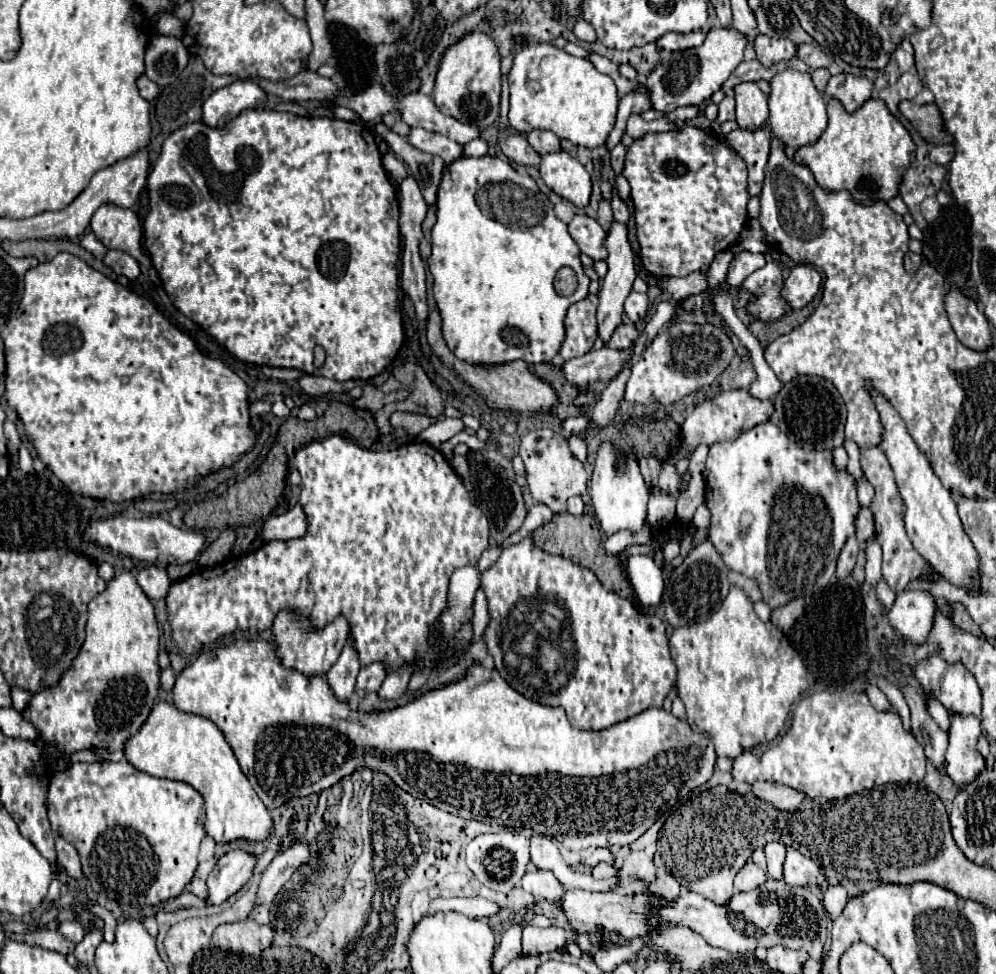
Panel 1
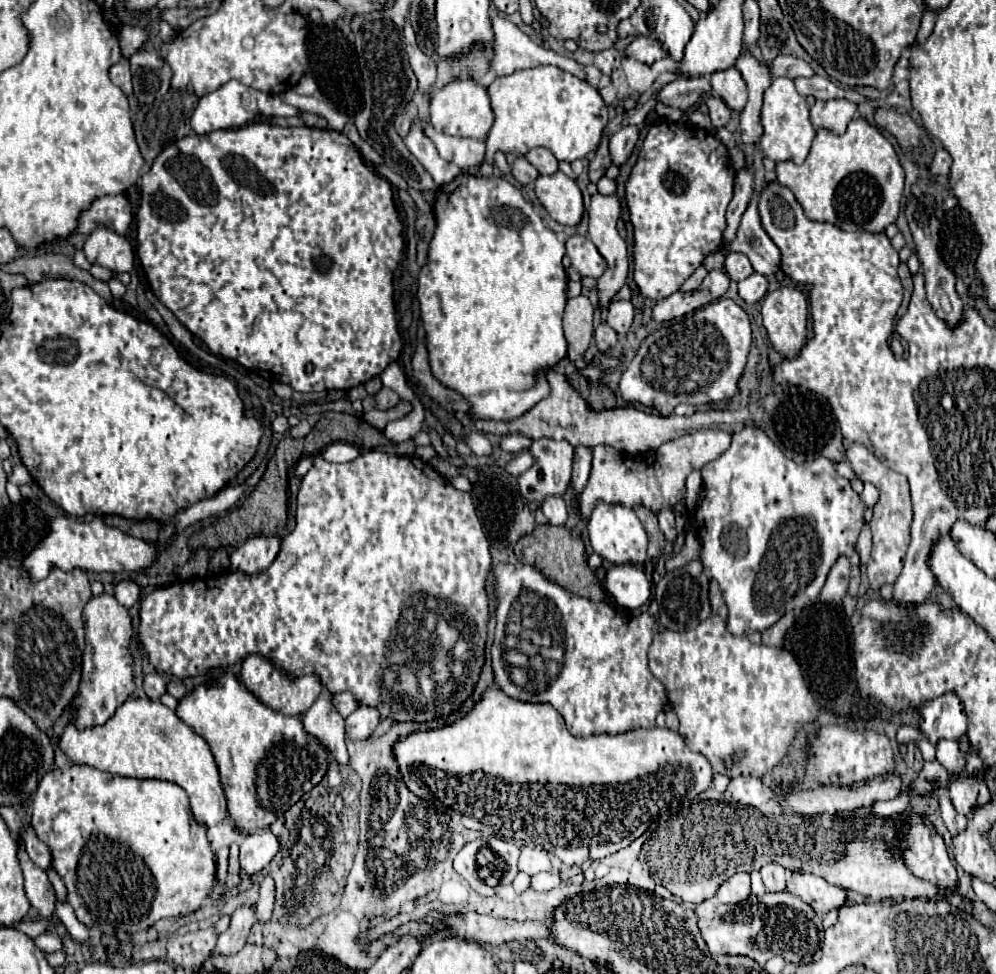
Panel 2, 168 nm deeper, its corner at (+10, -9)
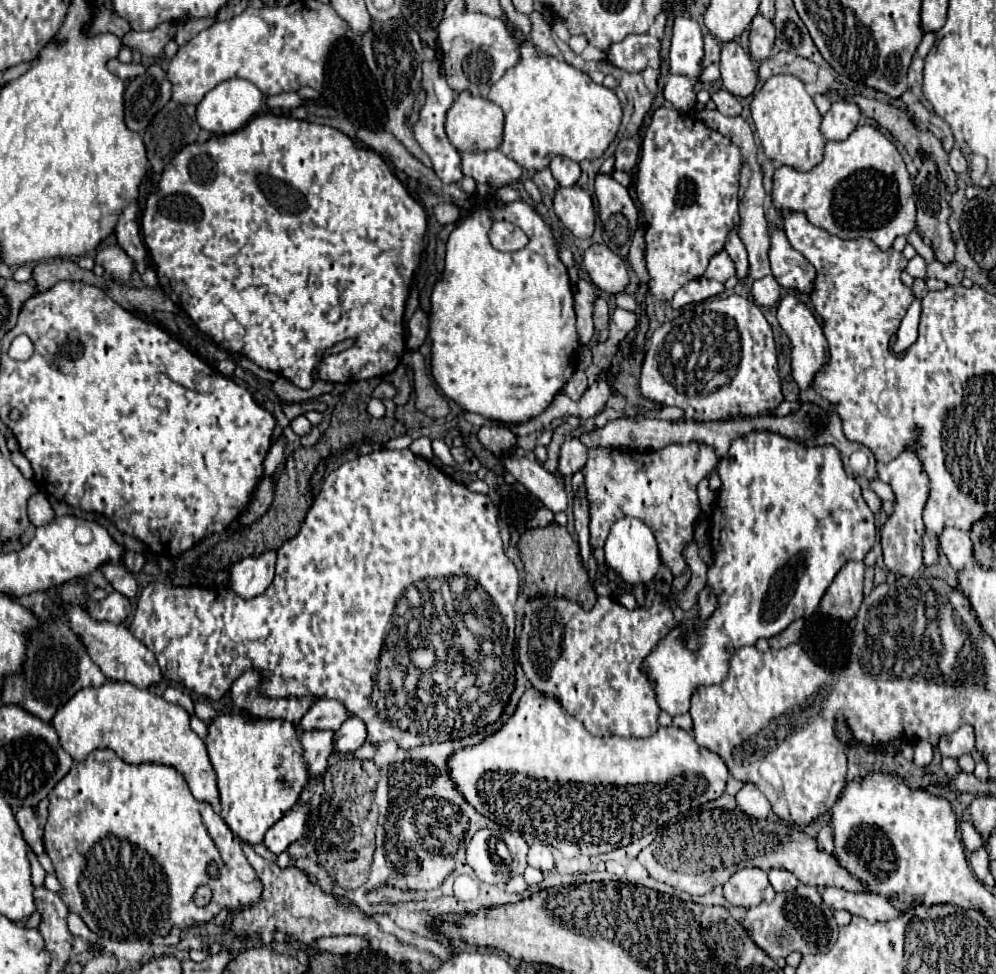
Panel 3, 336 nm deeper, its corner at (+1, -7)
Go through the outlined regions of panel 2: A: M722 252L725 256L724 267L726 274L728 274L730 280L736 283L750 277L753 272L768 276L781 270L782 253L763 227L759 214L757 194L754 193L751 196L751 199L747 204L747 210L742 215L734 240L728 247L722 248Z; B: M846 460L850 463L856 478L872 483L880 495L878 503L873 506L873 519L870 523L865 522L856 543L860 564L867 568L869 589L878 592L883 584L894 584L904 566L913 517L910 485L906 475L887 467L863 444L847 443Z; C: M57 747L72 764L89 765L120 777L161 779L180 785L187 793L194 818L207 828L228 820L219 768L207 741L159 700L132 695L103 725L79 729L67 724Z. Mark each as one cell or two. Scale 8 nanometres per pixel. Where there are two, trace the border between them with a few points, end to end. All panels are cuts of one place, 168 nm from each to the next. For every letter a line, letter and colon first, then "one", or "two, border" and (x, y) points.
A: two, border (725, 256), (732, 251), (741, 252), (748, 259), (754, 271)
B: two, border (870, 523), (872, 546), (866, 565)
C: one

